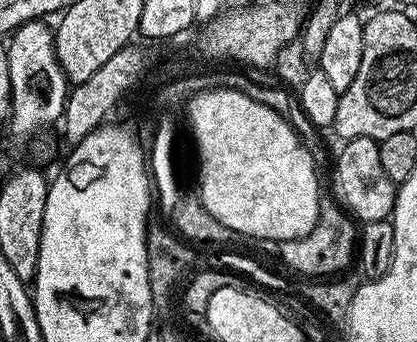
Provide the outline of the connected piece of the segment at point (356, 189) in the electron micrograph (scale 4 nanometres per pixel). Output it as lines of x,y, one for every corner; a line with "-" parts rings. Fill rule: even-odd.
358,137
357,139
347,140
343,146
344,148
337,155
335,153
334,166
330,171
330,176
332,175
332,187
336,190
334,192
335,198
339,200
344,210
352,216
353,220
359,221
361,224
388,219
396,204
398,187
397,184
390,181
390,177
386,177
386,169
382,169
379,142
370,137

